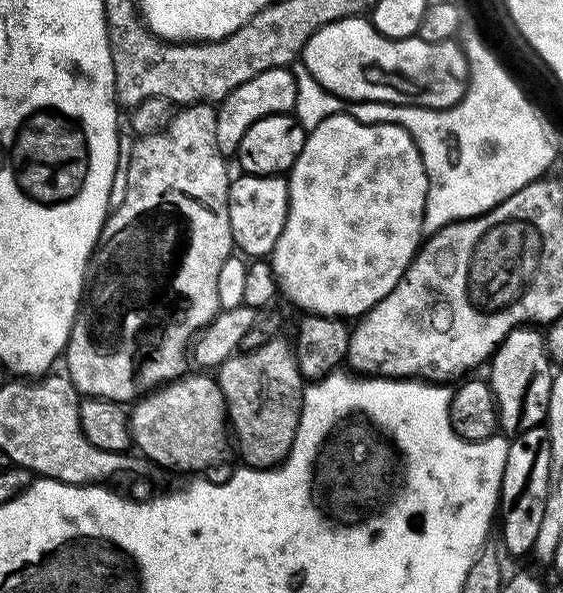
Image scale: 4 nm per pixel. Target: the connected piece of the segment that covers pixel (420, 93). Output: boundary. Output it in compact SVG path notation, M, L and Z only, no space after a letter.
M349 16L316 30L316 34L308 38L300 60L324 90L340 97L343 102L375 100L386 104L415 105L428 109L450 108L461 102L470 78L469 63L457 43L444 40L433 44L419 38L393 40L376 31L369 19L362 16Z

